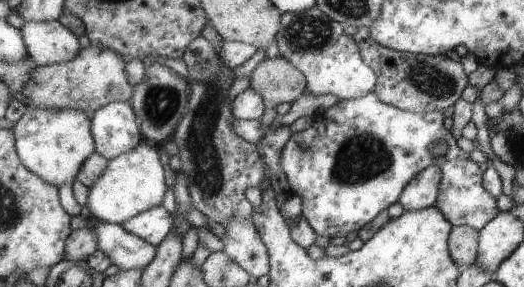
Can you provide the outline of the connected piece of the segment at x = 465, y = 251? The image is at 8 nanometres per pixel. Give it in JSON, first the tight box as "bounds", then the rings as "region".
{"bounds":[449,226,480,269],"region":[[[456,226],[451,231],[449,248],[452,259],[462,269],[472,266],[478,257],[480,232],[472,226]]]}

